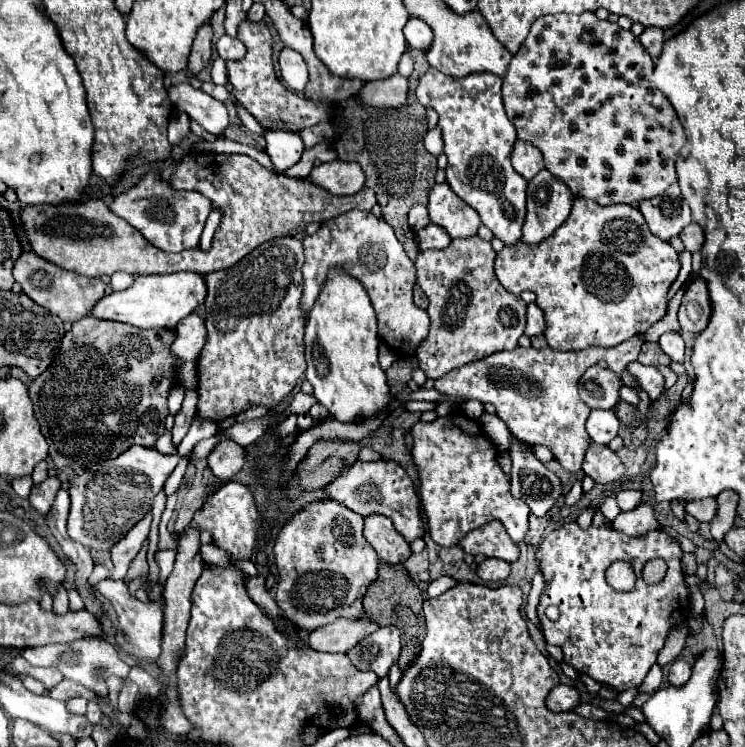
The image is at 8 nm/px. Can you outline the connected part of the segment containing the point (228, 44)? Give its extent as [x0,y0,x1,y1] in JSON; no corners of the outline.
[217,35,245,61]

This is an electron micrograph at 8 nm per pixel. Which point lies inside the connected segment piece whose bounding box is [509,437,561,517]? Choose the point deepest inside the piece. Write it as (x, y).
(531, 481)

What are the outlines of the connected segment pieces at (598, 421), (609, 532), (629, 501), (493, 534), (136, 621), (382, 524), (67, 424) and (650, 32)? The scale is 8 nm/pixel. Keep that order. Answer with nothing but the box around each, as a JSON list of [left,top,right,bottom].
[[587,409,619,445],[537,523,689,691],[616,489,641,512],[459,521,519,563],[95,579,163,663],[363,515,411,565],[29,315,175,471],[639,27,663,59]]

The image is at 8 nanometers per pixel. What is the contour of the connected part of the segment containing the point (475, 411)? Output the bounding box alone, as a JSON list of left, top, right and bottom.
[463,401,483,421]

